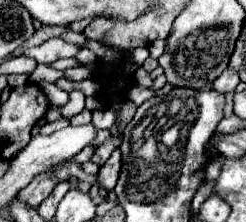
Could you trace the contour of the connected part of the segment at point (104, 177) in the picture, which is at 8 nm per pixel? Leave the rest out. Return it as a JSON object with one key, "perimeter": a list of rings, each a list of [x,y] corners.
{"perimeter":[[[116,148],[112,152],[112,156],[108,158],[108,162],[100,168],[98,172],[98,182],[100,182],[100,188],[104,190],[112,190],[116,186],[116,180],[118,180],[118,174],[120,174],[120,150]]]}

